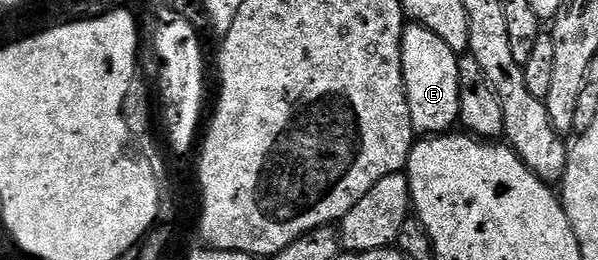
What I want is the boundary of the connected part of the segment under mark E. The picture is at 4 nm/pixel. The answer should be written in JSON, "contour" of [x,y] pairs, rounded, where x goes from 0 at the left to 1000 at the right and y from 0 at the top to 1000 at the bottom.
{"contour":[[[696,88],[677,100],[671,154],[674,319],[681,412],[687,427],[692,515],[742,519],[766,477],[768,442],[768,219],[714,104]]]}

